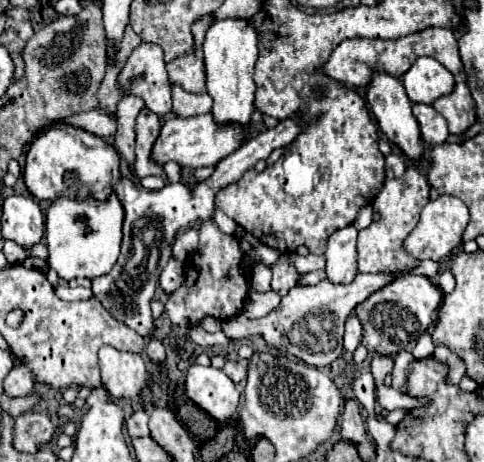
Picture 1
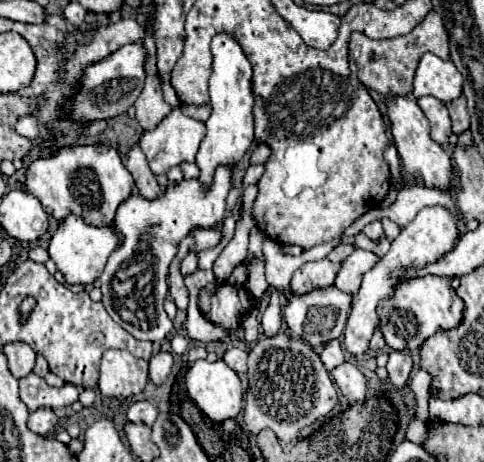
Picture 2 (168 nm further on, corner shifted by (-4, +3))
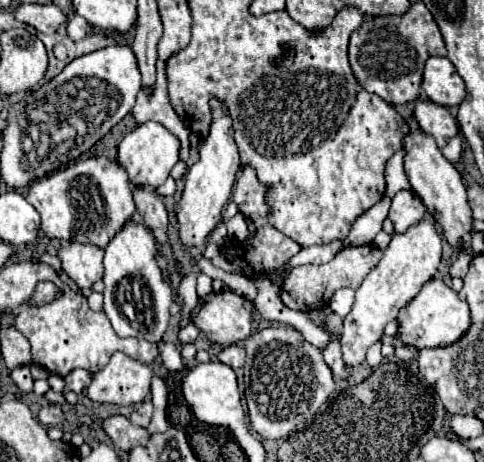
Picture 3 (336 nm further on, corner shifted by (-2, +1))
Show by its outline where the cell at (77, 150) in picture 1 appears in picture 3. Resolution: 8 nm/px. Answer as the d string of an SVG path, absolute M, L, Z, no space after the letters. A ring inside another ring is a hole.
M106 156L78 160L64 170L56 170L46 178L34 180L28 192L28 202L40 212L40 230L48 238L62 242L82 242L106 248L110 238L132 218L136 206L126 170Z

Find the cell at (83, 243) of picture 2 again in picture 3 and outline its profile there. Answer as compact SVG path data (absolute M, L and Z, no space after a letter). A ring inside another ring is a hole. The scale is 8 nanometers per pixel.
M70 242L68 246L60 248L58 258L62 260L62 270L78 284L78 288L90 288L94 282L102 280L104 250L92 244L78 244Z

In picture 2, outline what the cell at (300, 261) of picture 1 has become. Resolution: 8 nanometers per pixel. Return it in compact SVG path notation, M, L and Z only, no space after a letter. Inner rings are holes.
M340 244L340 246L336 246L336 248L328 254L328 260L332 260L332 262L342 262L352 250L354 250L354 246L350 246L350 244Z

